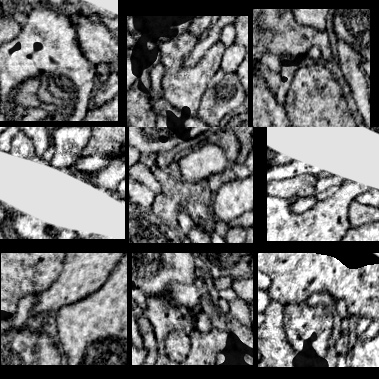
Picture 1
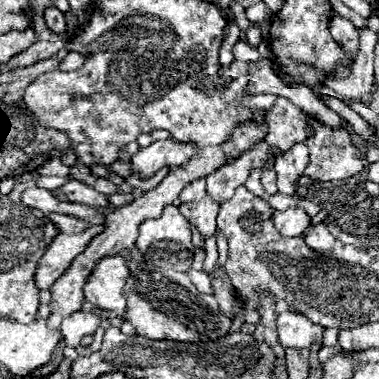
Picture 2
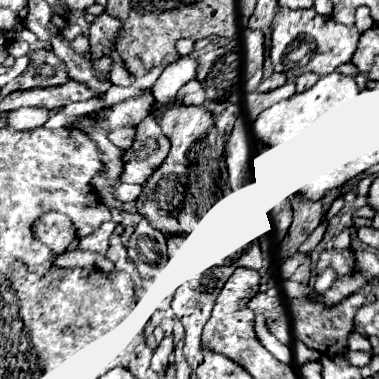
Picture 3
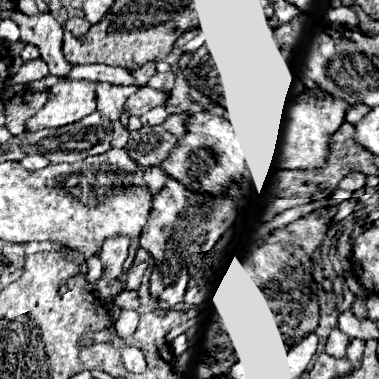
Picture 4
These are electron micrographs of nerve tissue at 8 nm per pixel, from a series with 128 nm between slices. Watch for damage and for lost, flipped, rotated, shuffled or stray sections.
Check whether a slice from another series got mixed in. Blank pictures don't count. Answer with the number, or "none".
2

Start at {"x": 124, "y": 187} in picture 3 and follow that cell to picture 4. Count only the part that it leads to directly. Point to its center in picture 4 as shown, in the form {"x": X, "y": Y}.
{"x": 154, "y": 178}

